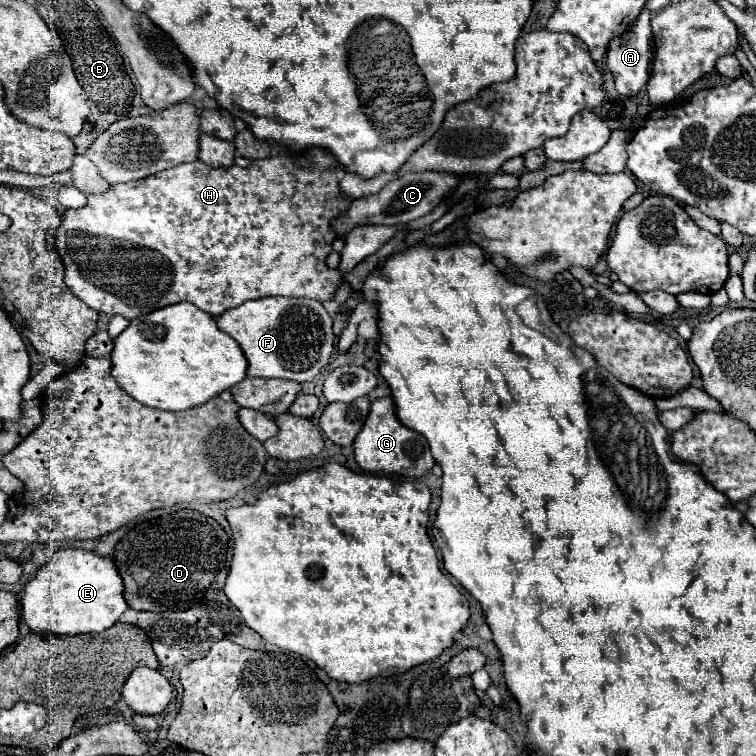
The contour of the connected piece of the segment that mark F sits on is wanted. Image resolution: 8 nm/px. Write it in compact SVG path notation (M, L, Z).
M263 297L245 301L217 317L217 325L241 345L249 361L249 377L277 377L299 383L313 381L329 363L337 345L337 337L333 335L333 317L323 303L315 299Z

